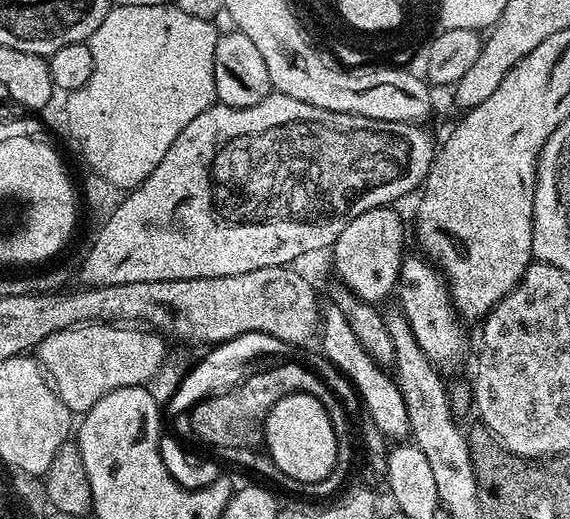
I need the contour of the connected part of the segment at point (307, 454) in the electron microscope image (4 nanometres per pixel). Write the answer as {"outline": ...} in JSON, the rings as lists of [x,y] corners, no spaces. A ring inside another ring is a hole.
{"outline":[[[295,392],[278,402],[264,418],[264,442],[266,454],[282,470],[282,474],[290,474],[290,478],[298,478],[298,482],[322,482],[335,470],[336,435],[334,426],[318,398],[310,394]]]}

